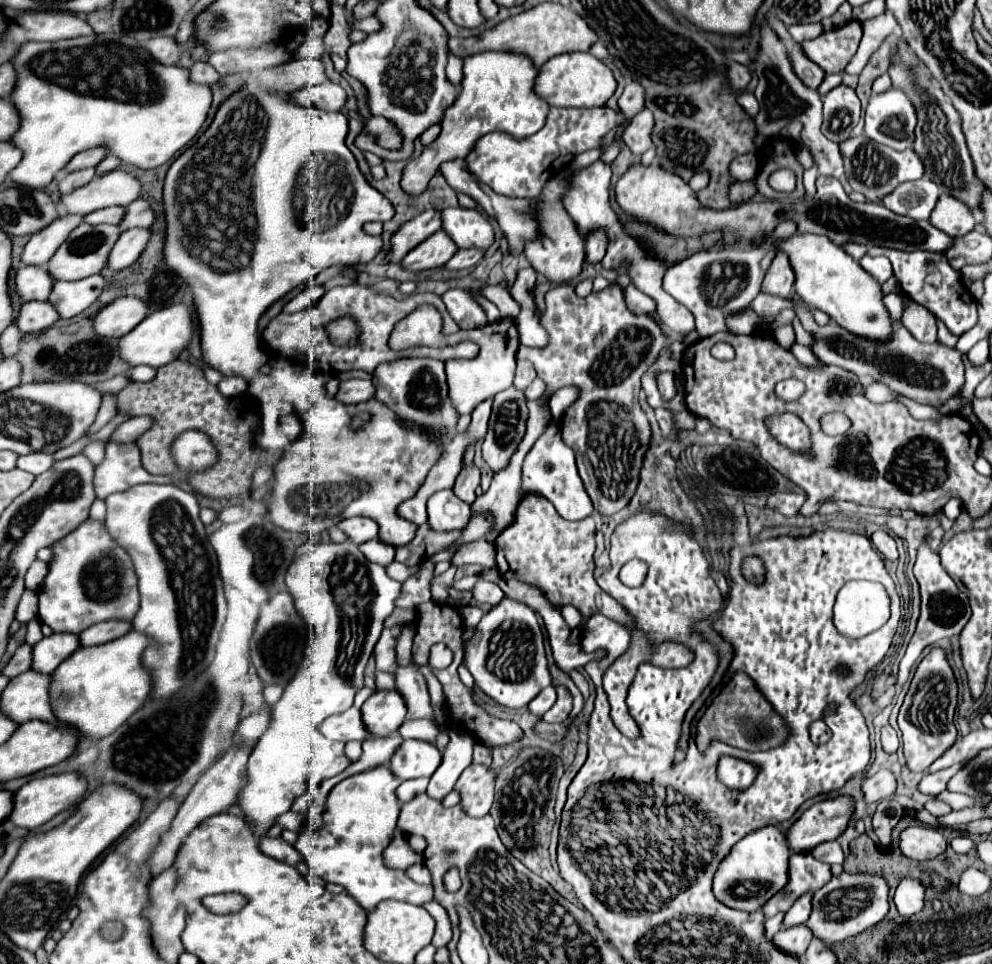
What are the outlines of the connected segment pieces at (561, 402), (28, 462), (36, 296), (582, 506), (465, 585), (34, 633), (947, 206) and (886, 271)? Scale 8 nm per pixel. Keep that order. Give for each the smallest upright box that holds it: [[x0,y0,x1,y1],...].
[[550,387,579,419],[18,451,54,475],[14,267,52,301],[522,423,592,521],[452,575,479,591],[26,619,42,645],[930,195,976,237],[860,255,892,283]]

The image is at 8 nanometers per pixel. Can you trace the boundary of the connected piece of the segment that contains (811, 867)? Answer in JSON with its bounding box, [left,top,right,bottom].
[762,853,830,917]

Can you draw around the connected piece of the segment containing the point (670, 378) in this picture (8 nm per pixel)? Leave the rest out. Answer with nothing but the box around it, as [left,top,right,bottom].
[658,373,676,401]

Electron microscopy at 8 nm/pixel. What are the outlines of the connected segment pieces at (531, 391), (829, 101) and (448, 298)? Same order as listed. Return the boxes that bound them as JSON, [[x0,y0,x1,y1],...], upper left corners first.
[[524,379,544,401],[822,85,860,143],[442,289,488,329]]

